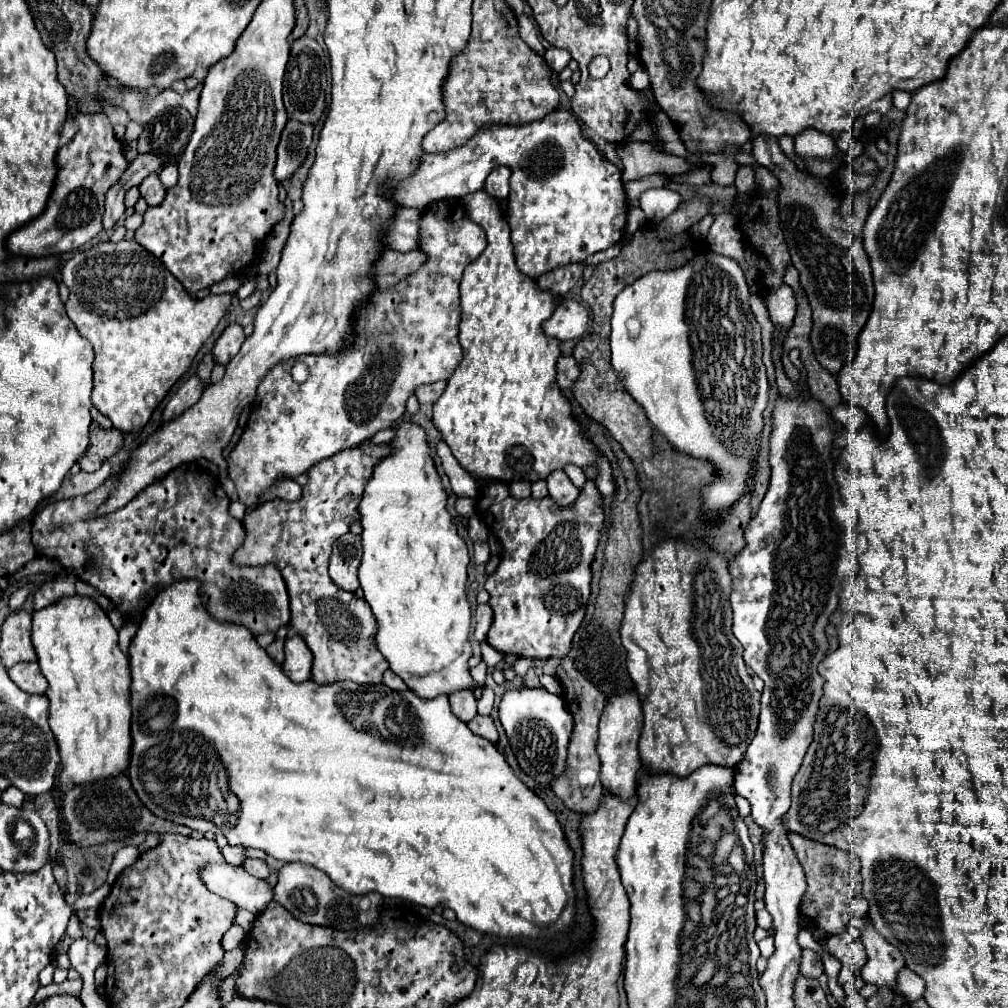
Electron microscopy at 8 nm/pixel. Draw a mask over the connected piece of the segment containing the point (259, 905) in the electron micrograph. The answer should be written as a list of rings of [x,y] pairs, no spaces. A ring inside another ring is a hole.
[[[230,863],[204,865],[202,881],[212,893],[236,903],[240,909],[248,909],[254,915],[258,915],[272,901],[270,883],[252,877],[242,867]]]

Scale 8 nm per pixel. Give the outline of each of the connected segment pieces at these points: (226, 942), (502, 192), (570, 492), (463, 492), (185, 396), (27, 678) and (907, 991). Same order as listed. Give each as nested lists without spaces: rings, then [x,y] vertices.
[[[234,923],[224,934],[222,945],[226,951],[231,951],[238,947],[246,938],[246,933],[240,925]]]
[[[498,165],[488,177],[486,177],[486,185],[484,189],[492,195],[492,197],[498,197],[498,199],[506,199],[508,197],[508,191],[510,191],[510,181],[512,177],[512,171],[504,165]]]
[[[552,471],[546,477],[546,483],[548,483],[550,497],[562,507],[574,503],[574,499],[578,497],[578,489],[572,485],[572,481],[568,481],[568,475],[564,471]]]
[[[440,439],[438,447],[436,447],[438,457],[442,459],[442,467],[450,479],[450,487],[456,493],[456,497],[468,497],[468,499],[476,499],[478,489],[476,489],[476,479],[464,469],[460,467],[460,463],[452,457],[448,445]]]
[[[192,375],[192,377],[170,397],[168,405],[166,405],[164,411],[162,411],[162,423],[176,419],[176,415],[180,417],[186,409],[190,409],[190,407],[200,399],[202,391],[204,391],[202,381],[200,381],[196,375]]]
[[[38,661],[34,663],[18,663],[10,671],[10,679],[26,693],[44,695],[48,689],[48,681],[44,681],[44,675],[40,673]]]
[[[902,969],[900,971],[900,977],[898,977],[898,983],[900,983],[900,991],[906,995],[906,999],[912,1003],[912,1001],[916,1001],[916,999],[920,999],[920,997],[924,997],[924,993],[926,993],[926,983],[924,983],[924,979],[920,977],[920,975],[916,975],[914,971],[910,971],[910,969]]]

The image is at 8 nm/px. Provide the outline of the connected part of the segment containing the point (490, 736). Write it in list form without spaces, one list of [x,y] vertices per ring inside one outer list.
[[[476,715],[470,723],[468,723],[470,731],[488,739],[488,741],[498,741],[498,731],[496,731],[496,725],[494,725],[494,719],[490,715]]]

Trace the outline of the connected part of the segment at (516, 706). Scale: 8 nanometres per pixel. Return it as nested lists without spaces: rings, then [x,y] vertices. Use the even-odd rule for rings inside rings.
[[[546,689],[508,691],[500,701],[500,723],[526,775],[538,779],[540,783],[550,783],[560,777],[560,773],[564,773],[574,717],[558,695],[552,695]]]

